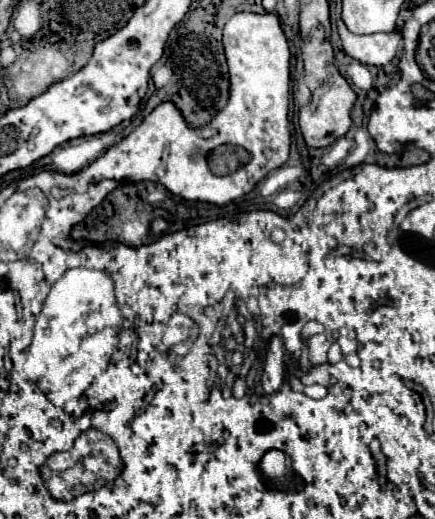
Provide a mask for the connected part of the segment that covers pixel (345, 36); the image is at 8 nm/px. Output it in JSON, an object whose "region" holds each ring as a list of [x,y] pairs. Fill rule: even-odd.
{"region":[[[338,20],[338,32],[344,44],[344,52],[368,66],[386,66],[400,48],[400,32],[390,34],[352,34],[342,20]]]}

